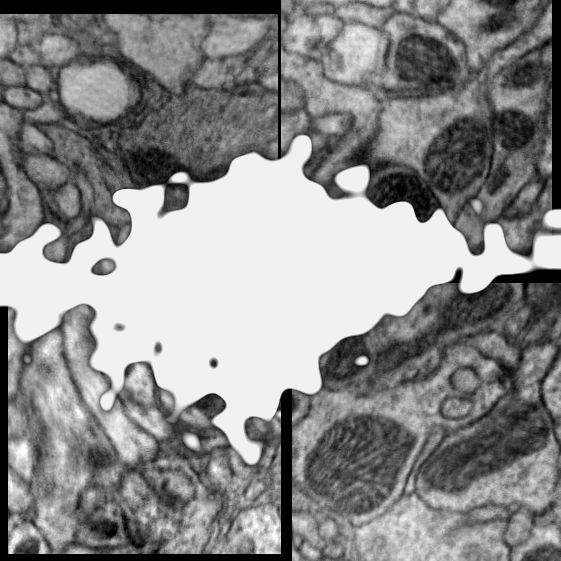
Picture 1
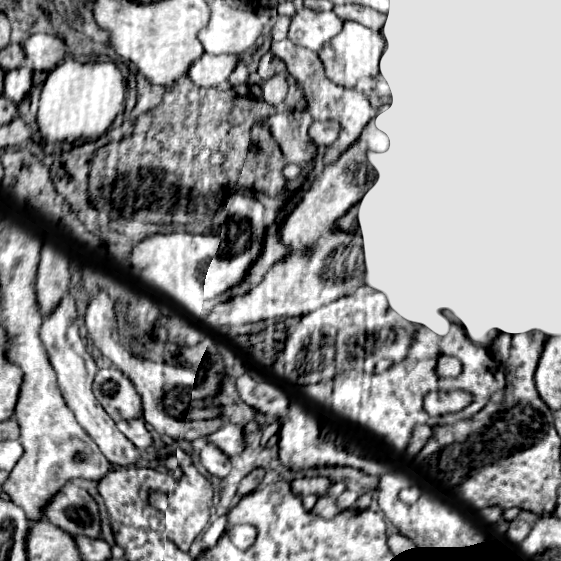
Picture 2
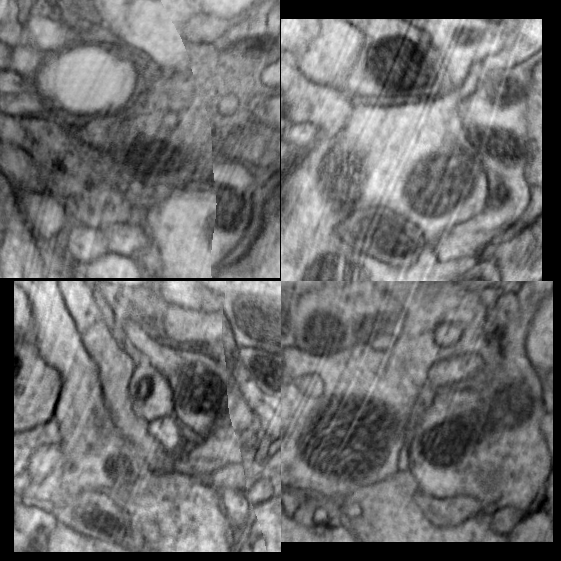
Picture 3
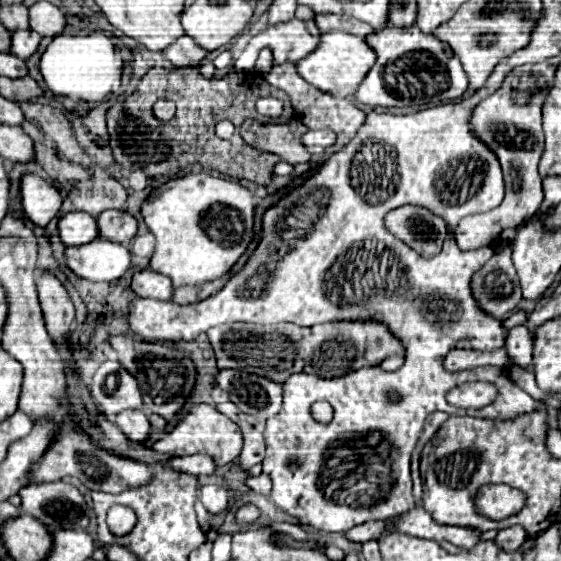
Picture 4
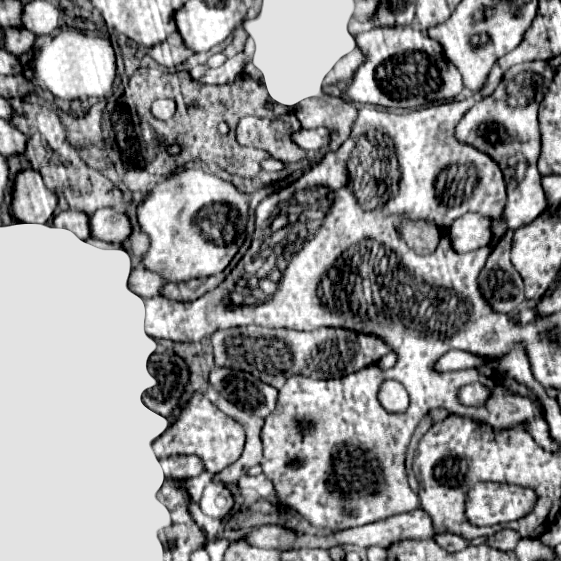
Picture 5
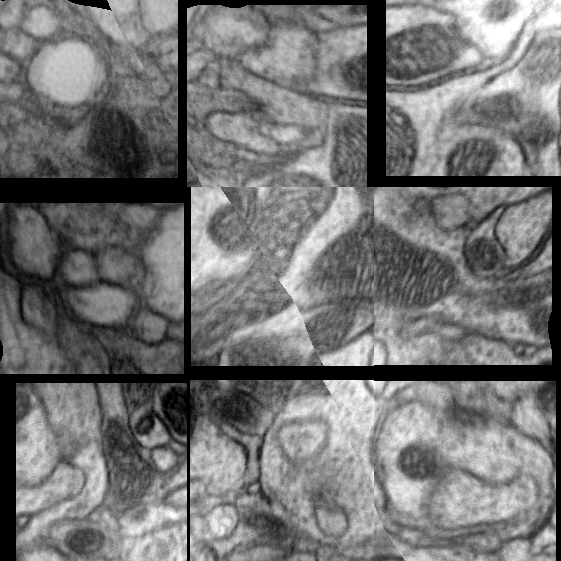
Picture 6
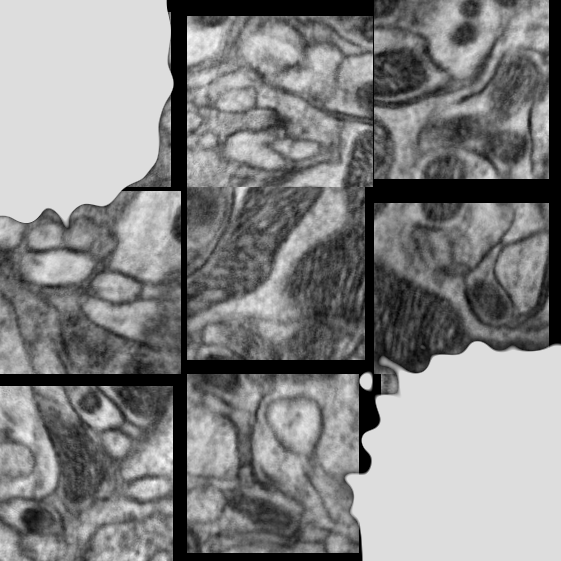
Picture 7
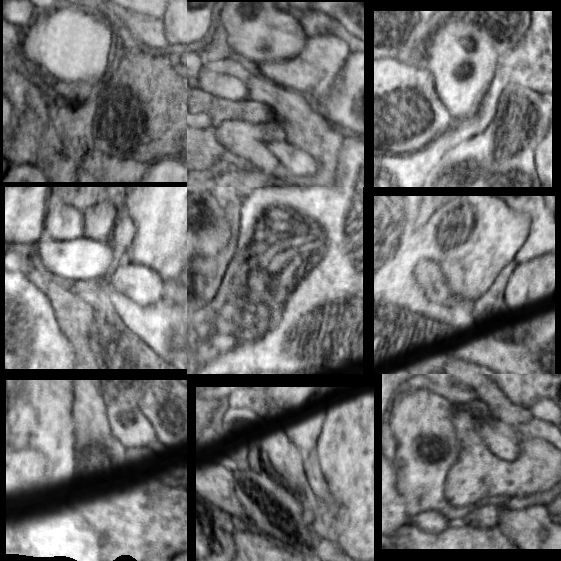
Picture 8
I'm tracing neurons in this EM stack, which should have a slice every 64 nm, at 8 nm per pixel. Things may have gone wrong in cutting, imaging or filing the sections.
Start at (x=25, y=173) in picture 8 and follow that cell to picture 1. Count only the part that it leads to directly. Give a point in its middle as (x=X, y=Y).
(x=69, y=199)

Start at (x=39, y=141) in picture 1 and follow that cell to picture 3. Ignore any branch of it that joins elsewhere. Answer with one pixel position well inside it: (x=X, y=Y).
(x=6, y=129)

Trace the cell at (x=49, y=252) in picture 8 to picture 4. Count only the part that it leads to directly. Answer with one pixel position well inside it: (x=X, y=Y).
(x=102, y=260)

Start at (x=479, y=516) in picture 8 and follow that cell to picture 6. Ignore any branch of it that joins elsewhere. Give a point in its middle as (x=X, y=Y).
(x=487, y=542)

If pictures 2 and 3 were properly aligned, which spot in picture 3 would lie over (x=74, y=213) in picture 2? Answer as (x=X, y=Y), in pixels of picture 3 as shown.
(x=106, y=174)

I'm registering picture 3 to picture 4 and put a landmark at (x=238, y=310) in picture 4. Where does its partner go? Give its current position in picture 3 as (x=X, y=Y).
(x=248, y=286)

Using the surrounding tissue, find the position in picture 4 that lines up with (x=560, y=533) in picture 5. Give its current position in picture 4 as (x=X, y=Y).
(x=560, y=533)

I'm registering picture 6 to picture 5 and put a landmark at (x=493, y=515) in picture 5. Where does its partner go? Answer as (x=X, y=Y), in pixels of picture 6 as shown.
(x=479, y=513)

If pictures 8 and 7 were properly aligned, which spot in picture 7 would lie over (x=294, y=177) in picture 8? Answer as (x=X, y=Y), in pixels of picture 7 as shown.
(x=293, y=163)

